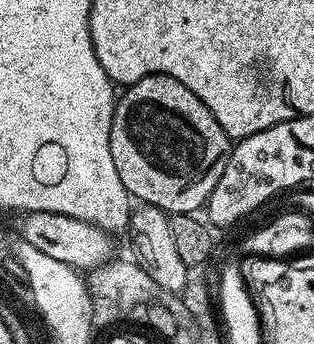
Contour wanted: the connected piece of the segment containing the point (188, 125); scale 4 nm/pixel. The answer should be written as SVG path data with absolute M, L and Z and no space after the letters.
M146 75L138 83L132 84L125 96L116 100L111 121L111 158L115 160L115 173L119 173L119 181L129 190L134 200L150 207L174 215L192 215L200 212L208 204L211 189L219 185L219 177L223 177L223 169L229 160L231 140L229 134L222 129L219 121L179 81L170 75Z

